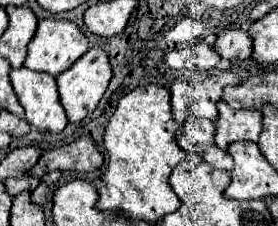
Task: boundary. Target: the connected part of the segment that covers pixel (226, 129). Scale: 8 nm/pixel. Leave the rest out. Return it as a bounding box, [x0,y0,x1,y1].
[215,100,261,150]

